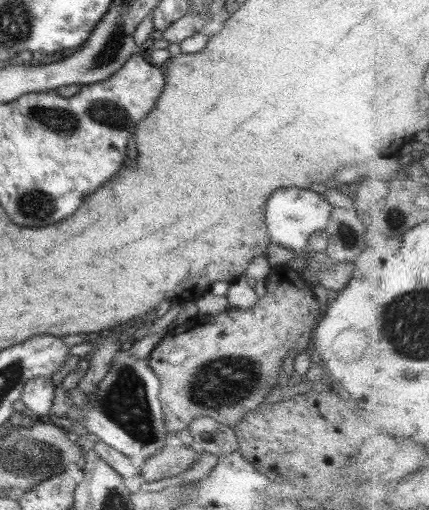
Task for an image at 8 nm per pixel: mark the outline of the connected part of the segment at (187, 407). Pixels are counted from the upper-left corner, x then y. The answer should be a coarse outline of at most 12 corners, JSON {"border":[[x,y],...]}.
{"border":[[274,265],[252,308],[196,314],[149,352],[168,435],[235,424],[310,352],[323,308]]}

